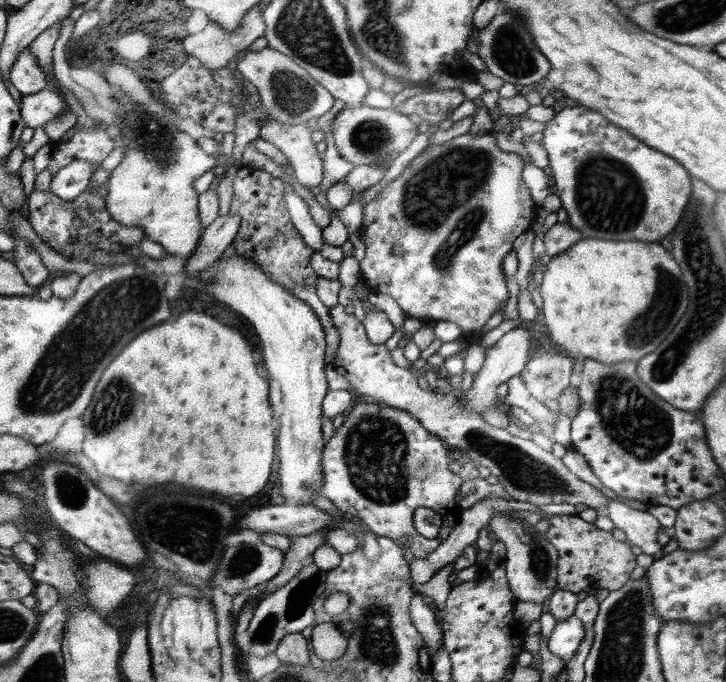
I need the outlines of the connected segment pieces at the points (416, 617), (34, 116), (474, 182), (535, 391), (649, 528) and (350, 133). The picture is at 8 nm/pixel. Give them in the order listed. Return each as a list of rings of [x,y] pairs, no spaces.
[[[416,593],[414,600],[410,602],[410,619],[412,619],[412,625],[414,625],[418,634],[422,636],[422,640],[427,647],[427,654],[433,661],[438,654],[437,652],[444,646],[443,631],[438,616],[434,615],[430,606],[424,604],[422,599],[424,599],[424,595]]]
[[[48,84],[40,92],[26,96],[22,94],[21,100],[19,109],[22,120],[26,127],[34,129],[54,121],[67,108],[65,100]]]
[[[492,132],[482,136],[472,136],[469,133],[457,136],[453,140],[440,144],[440,146],[428,146],[424,152],[406,166],[404,171],[396,180],[390,182],[372,201],[368,202],[363,210],[364,229],[362,236],[364,239],[364,258],[358,262],[361,270],[361,278],[372,292],[387,294],[397,301],[406,317],[418,318],[422,321],[448,321],[457,324],[462,329],[462,340],[480,338],[480,330],[495,312],[504,308],[509,298],[508,279],[503,272],[503,259],[513,250],[514,240],[522,232],[531,229],[535,224],[536,204],[532,201],[529,189],[522,179],[522,171],[525,162],[518,154],[504,152],[501,150]]]
[[[553,346],[544,355],[529,358],[519,375],[533,398],[555,407],[560,394],[570,386],[572,360],[568,356],[560,356]]]
[[[609,499],[606,516],[614,523],[615,528],[625,532],[628,543],[639,546],[643,554],[659,555],[662,549],[656,541],[656,534],[662,526],[652,513],[632,509],[626,503]]]
[[[363,104],[344,107],[334,118],[330,132],[340,157],[355,166],[378,164],[396,159],[418,136],[416,123],[395,111],[394,107],[382,109]]]

